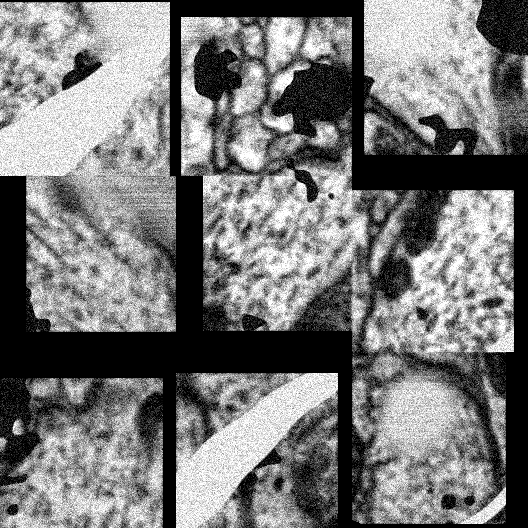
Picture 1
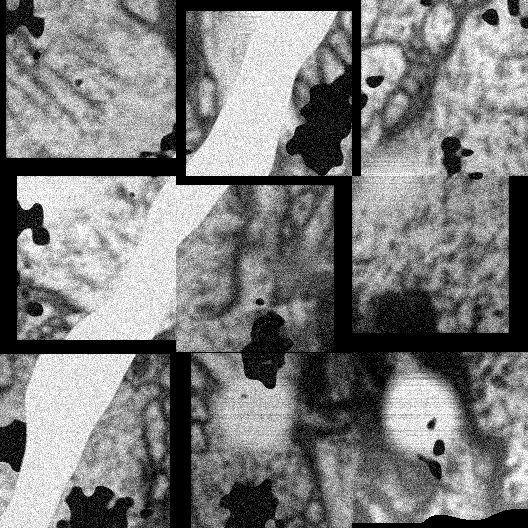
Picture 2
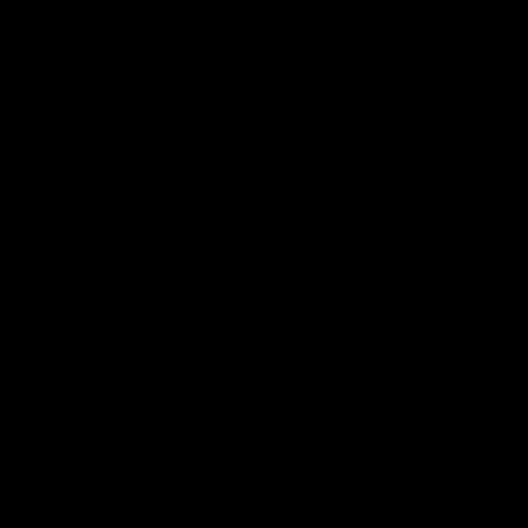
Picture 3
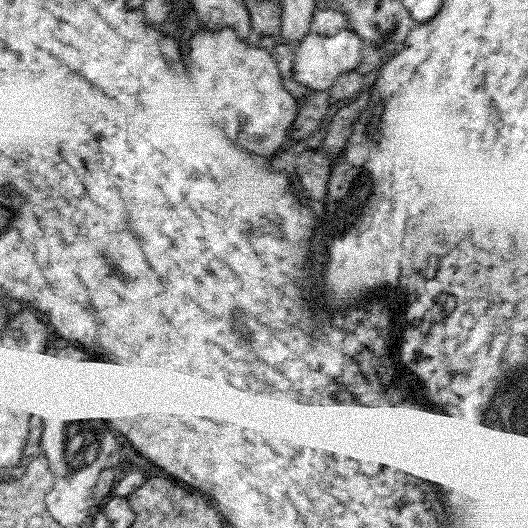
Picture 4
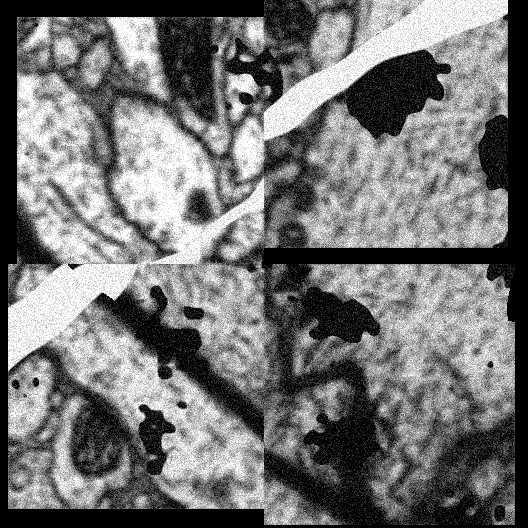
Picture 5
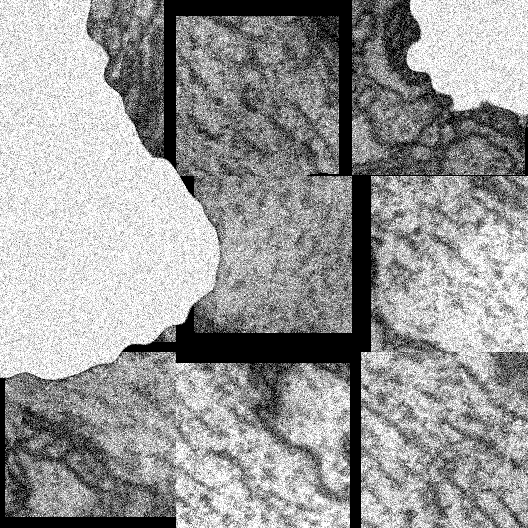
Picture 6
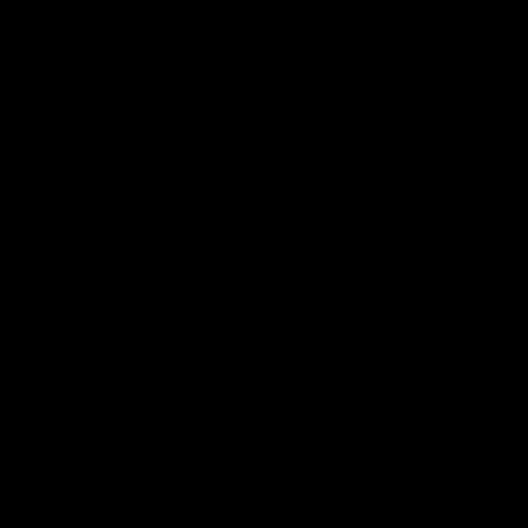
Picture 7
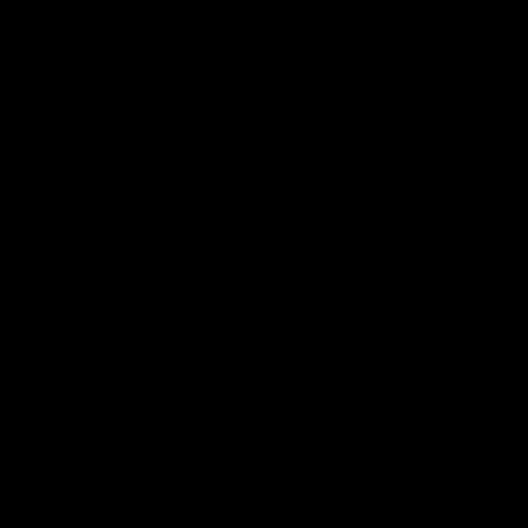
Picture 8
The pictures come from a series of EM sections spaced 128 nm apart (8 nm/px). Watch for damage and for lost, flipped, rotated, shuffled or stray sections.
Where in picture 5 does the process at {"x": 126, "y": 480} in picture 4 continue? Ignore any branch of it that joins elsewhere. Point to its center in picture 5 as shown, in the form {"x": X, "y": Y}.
{"x": 141, "y": 504}

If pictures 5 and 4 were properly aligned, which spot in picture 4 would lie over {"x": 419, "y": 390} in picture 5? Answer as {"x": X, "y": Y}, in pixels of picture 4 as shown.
{"x": 472, "y": 284}

